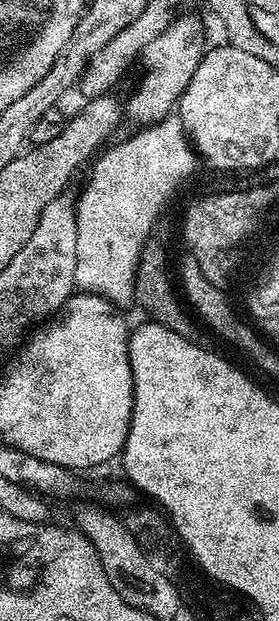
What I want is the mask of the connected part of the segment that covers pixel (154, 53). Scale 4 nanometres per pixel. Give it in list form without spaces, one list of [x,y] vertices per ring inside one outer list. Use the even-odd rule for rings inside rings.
[[[177,16],[176,20],[158,35],[152,43],[145,47],[142,54],[142,66],[144,74],[136,85],[136,90],[126,101],[126,117],[137,121],[137,126],[147,127],[155,125],[164,117],[169,116],[179,106],[180,96],[186,91],[186,87],[193,77],[194,71],[198,71],[198,63],[202,63],[206,52],[204,39],[204,27],[202,20],[197,17]]]

